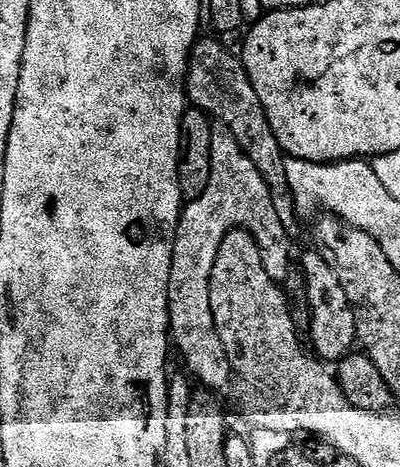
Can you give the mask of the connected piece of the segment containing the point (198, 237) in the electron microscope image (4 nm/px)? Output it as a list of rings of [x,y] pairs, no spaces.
[[[215,123],[211,126],[209,187],[205,187],[195,201],[186,202],[179,214],[179,226],[173,243],[173,267],[169,275],[169,337],[187,364],[186,372],[196,382],[199,380],[203,384],[200,386],[207,391],[226,390],[231,375],[229,359],[225,355],[225,347],[221,347],[209,303],[213,263],[217,259],[221,239],[225,239],[230,229],[245,229],[250,233],[261,251],[265,271],[269,271],[275,282],[283,283],[287,268],[291,265],[292,234],[281,227],[269,189],[265,187],[257,167],[253,167],[245,151],[241,151],[241,143],[237,143],[225,126]]]

